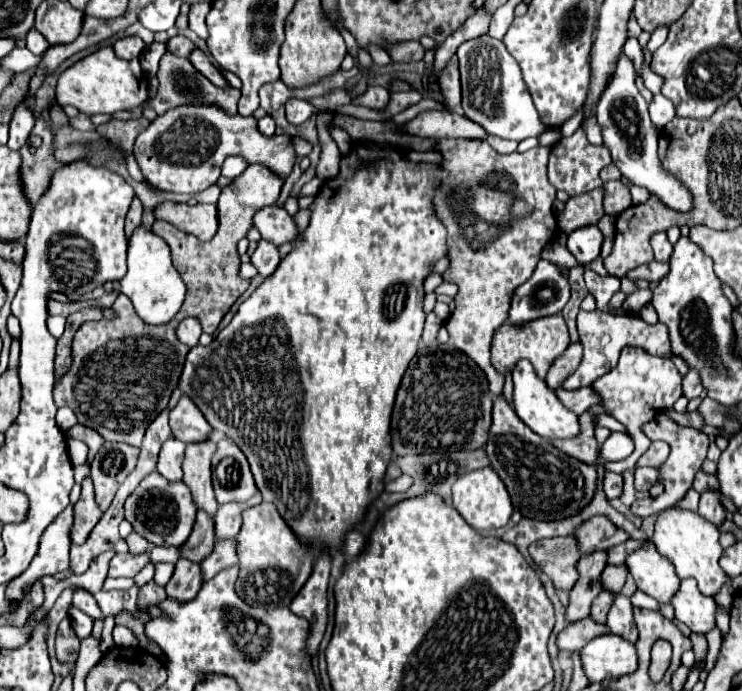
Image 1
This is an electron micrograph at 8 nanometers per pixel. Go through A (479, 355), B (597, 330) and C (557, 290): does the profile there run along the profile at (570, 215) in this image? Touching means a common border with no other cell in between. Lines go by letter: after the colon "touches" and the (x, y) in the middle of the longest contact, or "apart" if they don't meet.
A: touches (557, 222)
B: apart
C: apart

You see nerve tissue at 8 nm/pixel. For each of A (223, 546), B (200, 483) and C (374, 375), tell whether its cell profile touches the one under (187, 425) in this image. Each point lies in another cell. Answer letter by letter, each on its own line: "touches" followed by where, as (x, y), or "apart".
A: apart
B: touches (202, 440)
C: touches (200, 411)

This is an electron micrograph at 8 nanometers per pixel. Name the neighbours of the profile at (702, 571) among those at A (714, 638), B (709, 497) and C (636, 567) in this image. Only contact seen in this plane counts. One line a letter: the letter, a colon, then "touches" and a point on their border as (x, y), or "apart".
A: apart
B: touches (707, 519)
C: touches (666, 557)

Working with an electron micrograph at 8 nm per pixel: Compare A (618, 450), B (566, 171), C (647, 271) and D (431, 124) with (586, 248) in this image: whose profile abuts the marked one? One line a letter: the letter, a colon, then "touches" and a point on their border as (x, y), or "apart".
A: apart
B: apart
C: apart
D: apart

